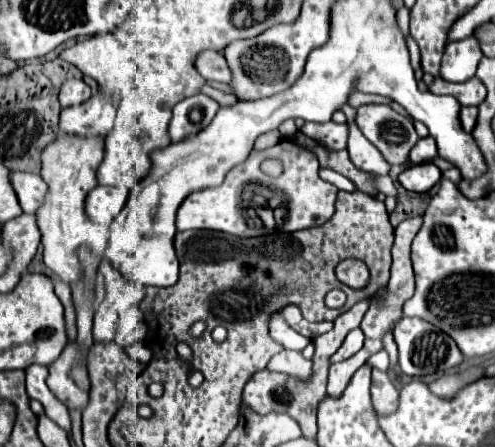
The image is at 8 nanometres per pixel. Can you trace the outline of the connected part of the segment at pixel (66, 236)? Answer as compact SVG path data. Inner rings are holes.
M59 134L43 152L41 152L41 178L47 182L49 190L45 194L45 200L41 204L41 208L37 210L37 226L41 230L41 242L43 242L43 256L45 256L45 264L67 284L73 284L75 280L79 280L81 276L81 264L75 256L75 250L83 244L87 244L95 254L101 254L105 244L107 244L107 230L93 224L87 216L85 216L85 198L89 194L89 190L93 190L97 186L97 168L99 162L103 160L105 154L105 138L103 136L73 136L73 134Z

